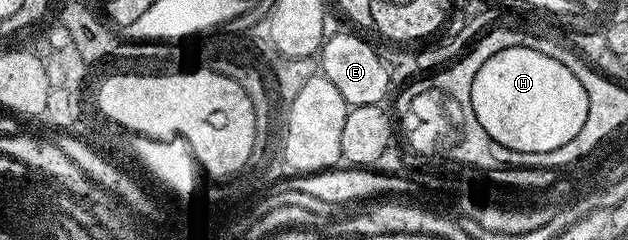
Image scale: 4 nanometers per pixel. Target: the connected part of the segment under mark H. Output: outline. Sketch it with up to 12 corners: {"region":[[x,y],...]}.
{"region":[[504,49],[468,99],[498,141],[554,149],[583,107],[563,63]]}

